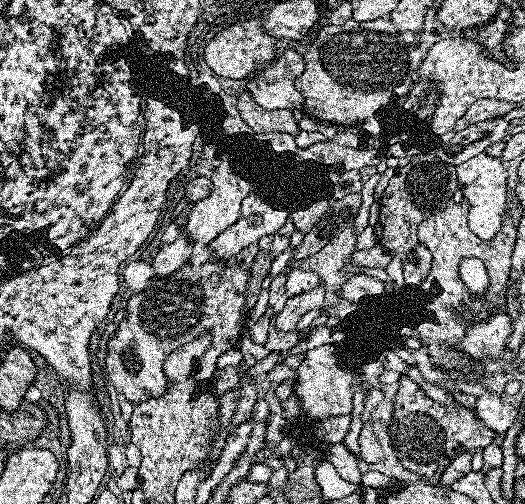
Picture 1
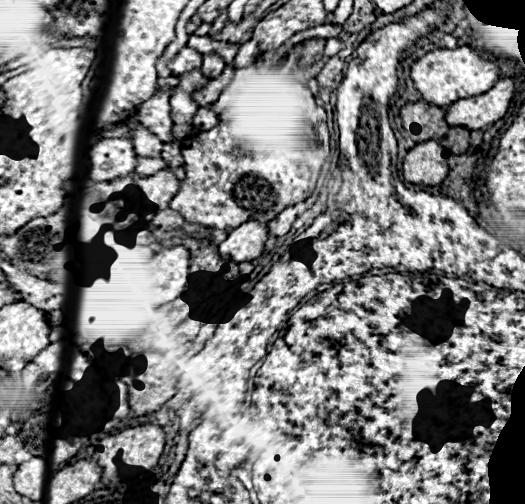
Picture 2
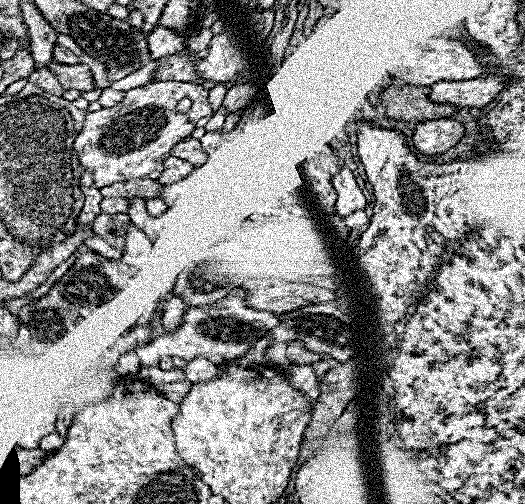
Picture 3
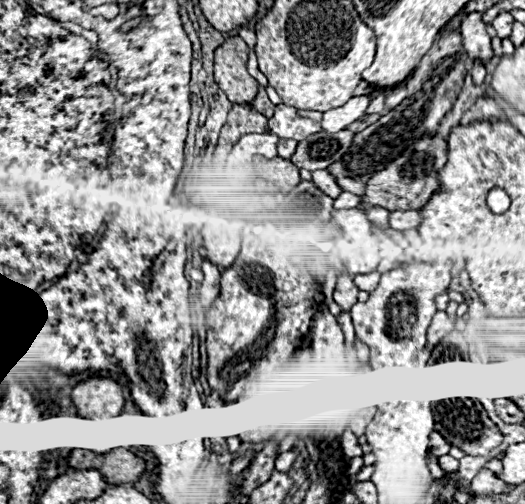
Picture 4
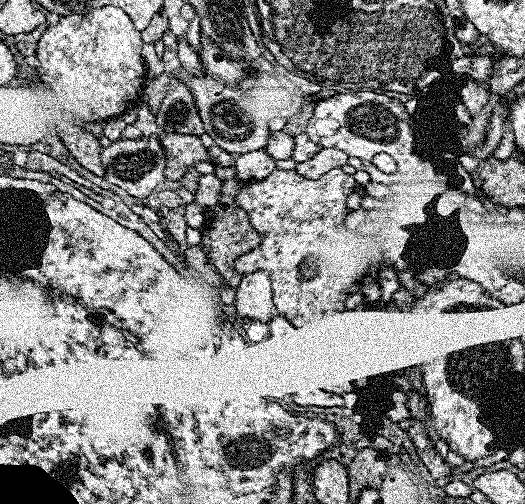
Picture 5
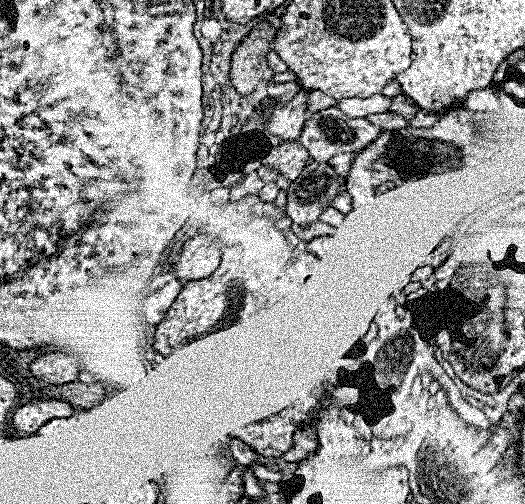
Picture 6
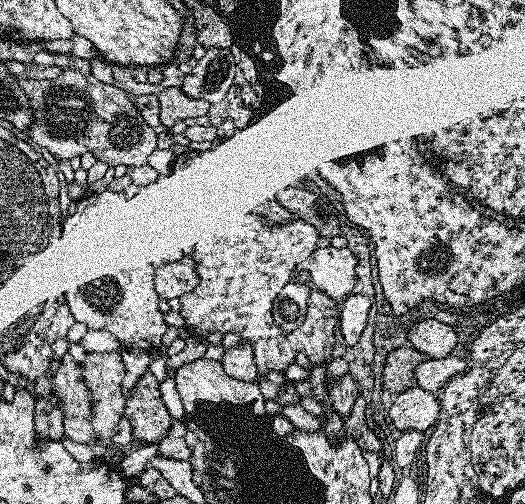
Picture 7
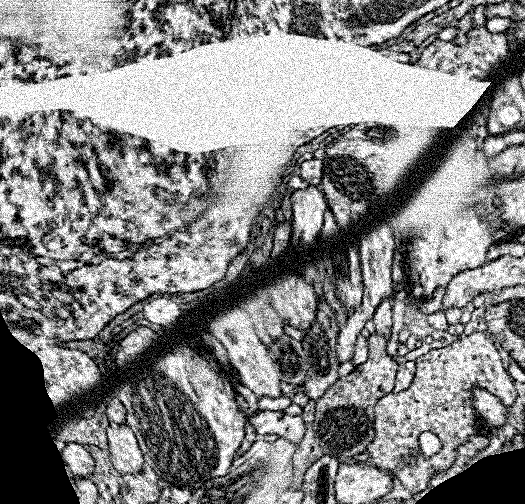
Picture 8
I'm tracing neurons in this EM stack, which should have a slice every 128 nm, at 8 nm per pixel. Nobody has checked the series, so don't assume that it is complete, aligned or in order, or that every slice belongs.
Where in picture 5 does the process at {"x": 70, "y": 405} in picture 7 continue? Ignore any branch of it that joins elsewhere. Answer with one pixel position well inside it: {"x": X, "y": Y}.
{"x": 473, "y": 94}

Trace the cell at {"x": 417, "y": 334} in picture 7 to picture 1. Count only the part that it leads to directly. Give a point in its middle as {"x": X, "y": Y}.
{"x": 19, "y": 370}

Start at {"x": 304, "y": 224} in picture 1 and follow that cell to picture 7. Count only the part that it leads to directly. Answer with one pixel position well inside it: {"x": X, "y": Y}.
{"x": 176, "y": 107}

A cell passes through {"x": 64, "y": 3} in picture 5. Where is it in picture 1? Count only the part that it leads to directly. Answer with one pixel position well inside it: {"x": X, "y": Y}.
{"x": 455, "y": 80}

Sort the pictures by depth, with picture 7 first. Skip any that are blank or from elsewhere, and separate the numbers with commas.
7, 5, 3, 6, 4, 2, 8, 1

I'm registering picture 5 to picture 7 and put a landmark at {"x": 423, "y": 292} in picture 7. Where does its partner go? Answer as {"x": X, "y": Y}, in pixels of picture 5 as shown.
{"x": 276, "y": 450}

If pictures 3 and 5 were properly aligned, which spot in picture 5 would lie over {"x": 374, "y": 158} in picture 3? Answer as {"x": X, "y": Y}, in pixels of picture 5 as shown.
{"x": 337, "y": 431}

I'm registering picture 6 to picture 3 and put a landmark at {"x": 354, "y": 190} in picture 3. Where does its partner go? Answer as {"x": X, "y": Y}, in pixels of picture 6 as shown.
{"x": 149, "y": 316}

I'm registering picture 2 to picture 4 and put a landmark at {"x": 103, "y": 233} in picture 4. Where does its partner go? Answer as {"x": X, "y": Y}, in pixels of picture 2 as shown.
{"x": 356, "y": 279}

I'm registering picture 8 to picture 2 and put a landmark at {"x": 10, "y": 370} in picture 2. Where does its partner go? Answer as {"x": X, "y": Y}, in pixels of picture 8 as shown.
{"x": 225, "y": 491}

